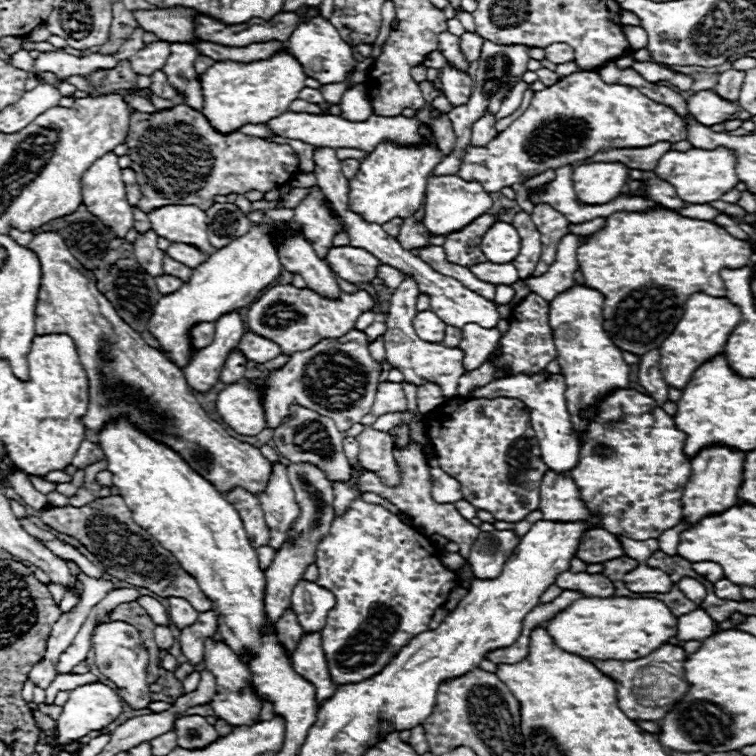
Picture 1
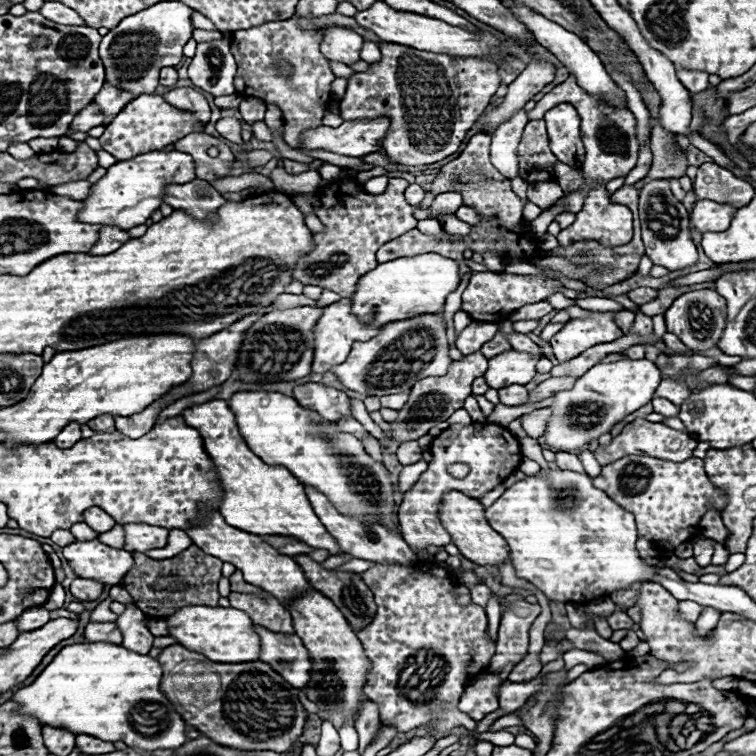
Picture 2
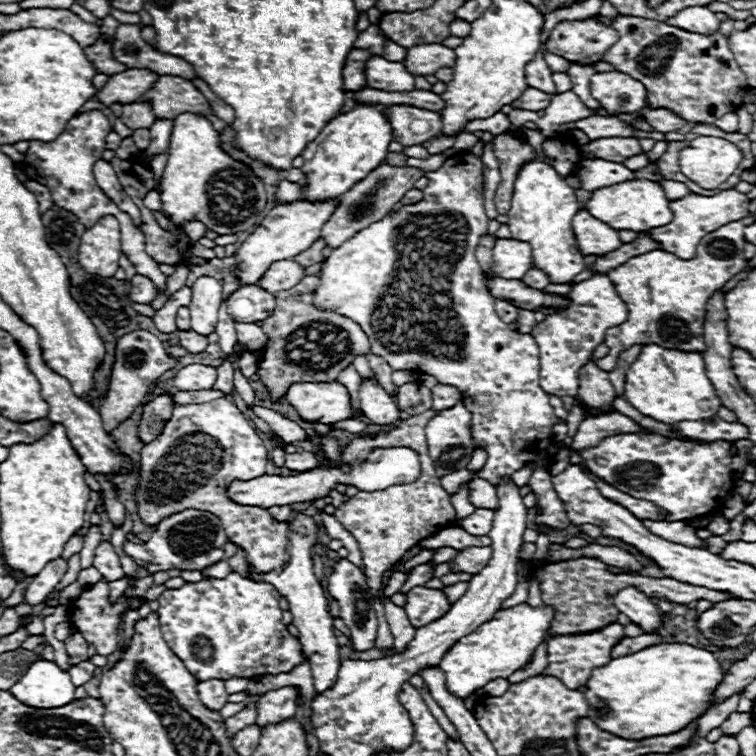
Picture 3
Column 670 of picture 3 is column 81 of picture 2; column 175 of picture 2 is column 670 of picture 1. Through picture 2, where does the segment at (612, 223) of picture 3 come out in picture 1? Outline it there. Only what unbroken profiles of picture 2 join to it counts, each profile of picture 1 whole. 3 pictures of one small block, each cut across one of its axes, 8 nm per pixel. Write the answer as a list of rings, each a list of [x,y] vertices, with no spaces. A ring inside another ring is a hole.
[[[692,148],[686,152],[670,150],[660,158],[660,162],[654,170],[662,180],[670,182],[676,188],[678,196],[686,204],[708,204],[708,202],[720,200],[722,194],[726,194],[728,190],[732,190],[738,184],[736,158],[726,148],[716,148],[716,150]]]

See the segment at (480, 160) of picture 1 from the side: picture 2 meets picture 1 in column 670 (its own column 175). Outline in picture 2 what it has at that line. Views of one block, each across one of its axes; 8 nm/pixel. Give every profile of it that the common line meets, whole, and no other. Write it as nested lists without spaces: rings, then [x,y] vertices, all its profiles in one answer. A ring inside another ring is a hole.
[[[140,94],[132,102],[128,102],[120,114],[106,126],[100,142],[106,152],[110,152],[116,160],[134,158],[134,154],[144,154],[146,150],[164,150],[166,146],[178,142],[190,132],[202,132],[204,128],[196,126],[196,120],[188,112],[174,110],[160,94]]]

